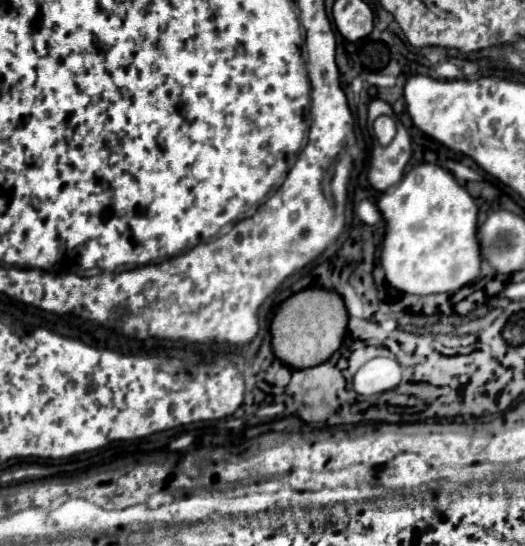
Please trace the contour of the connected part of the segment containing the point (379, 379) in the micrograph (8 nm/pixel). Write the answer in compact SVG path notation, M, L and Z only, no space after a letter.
M376 357L358 369L358 373L354 375L352 387L358 395L368 397L368 395L394 389L400 383L400 377L402 373L400 373L398 361L390 357Z

